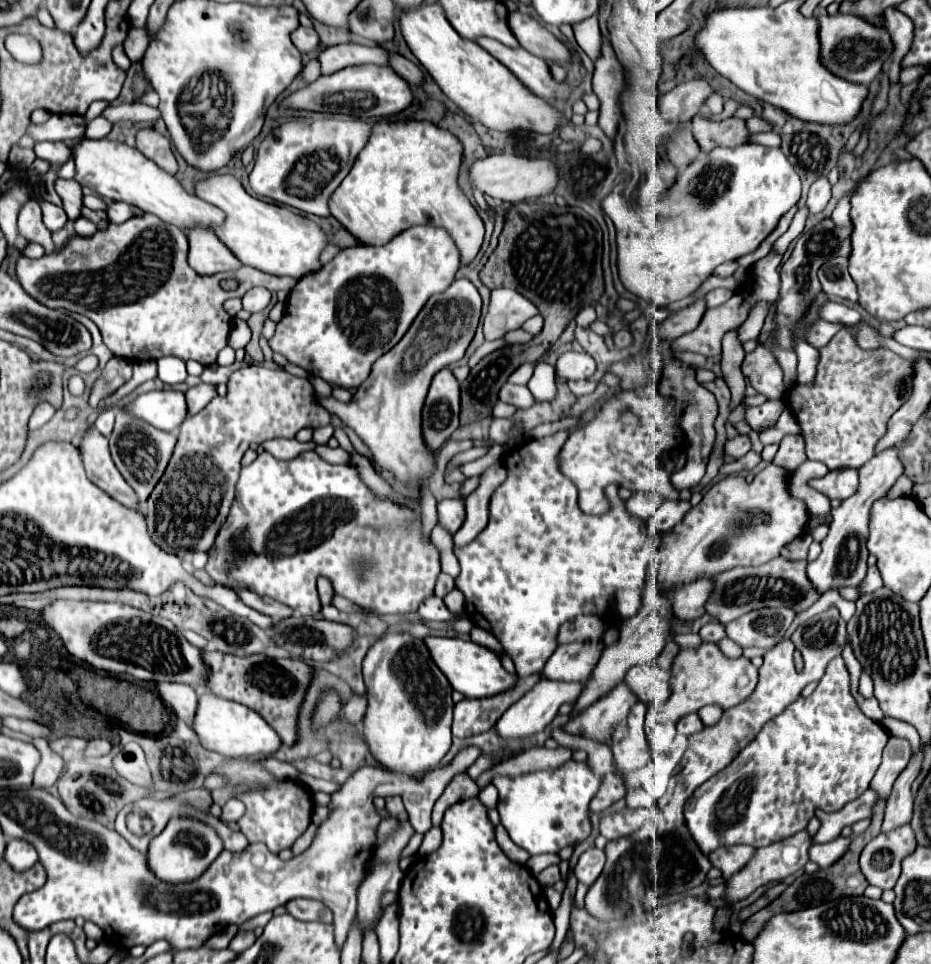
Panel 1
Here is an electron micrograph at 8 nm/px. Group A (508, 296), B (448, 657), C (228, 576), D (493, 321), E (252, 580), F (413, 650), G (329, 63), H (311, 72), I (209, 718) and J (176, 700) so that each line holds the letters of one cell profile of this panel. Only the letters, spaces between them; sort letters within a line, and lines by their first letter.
A D
B
C E
F
G
H
I
J

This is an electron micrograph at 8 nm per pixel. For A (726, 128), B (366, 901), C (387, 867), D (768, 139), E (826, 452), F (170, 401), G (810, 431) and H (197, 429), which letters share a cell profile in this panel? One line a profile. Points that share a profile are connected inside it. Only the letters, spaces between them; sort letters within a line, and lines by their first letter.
A
B C
D
E G
F
H

